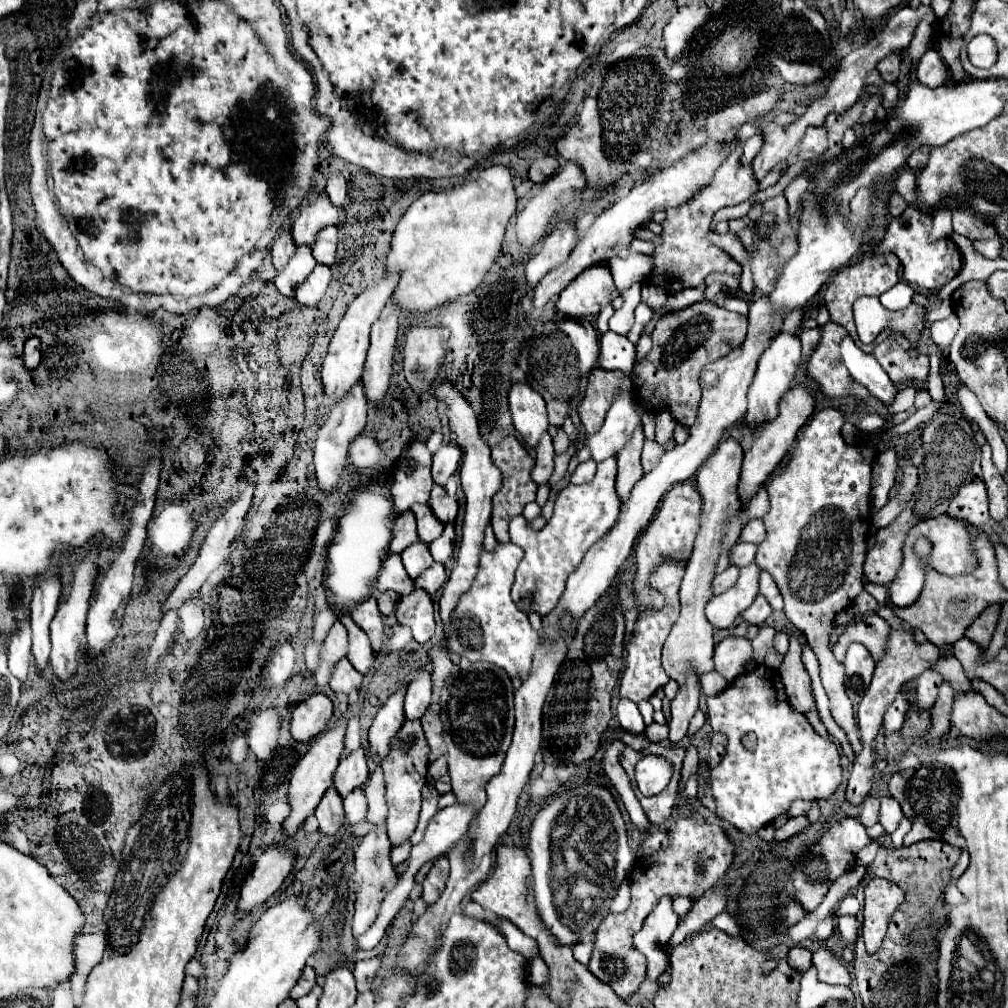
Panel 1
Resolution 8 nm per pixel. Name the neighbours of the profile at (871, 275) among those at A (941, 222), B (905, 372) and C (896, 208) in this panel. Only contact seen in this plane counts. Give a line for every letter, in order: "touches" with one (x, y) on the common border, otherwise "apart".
A: apart
B: touches (877, 344)
C: apart

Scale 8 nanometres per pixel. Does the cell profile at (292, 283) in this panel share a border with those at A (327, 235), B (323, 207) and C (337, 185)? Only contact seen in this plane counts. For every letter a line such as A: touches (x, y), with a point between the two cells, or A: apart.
A: touches (313, 256)
B: touches (304, 245)
C: apart

